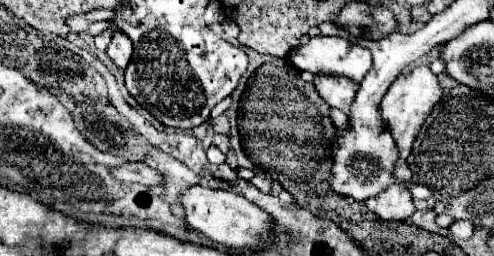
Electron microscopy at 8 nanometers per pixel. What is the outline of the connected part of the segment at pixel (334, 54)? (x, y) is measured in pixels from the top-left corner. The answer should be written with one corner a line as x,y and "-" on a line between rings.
318,36
306,46
298,46
290,54
290,62
298,70
310,70
312,74
338,74
360,82
372,68
370,50
352,44
340,36

